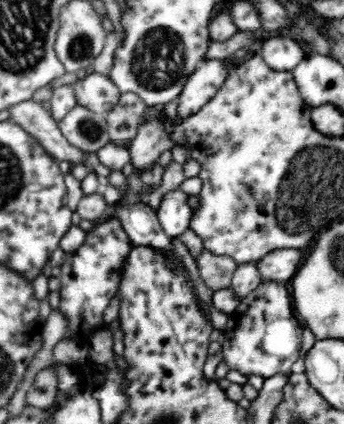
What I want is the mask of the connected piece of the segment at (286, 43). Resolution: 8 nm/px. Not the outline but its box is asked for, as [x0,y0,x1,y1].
[257,35,306,72]

